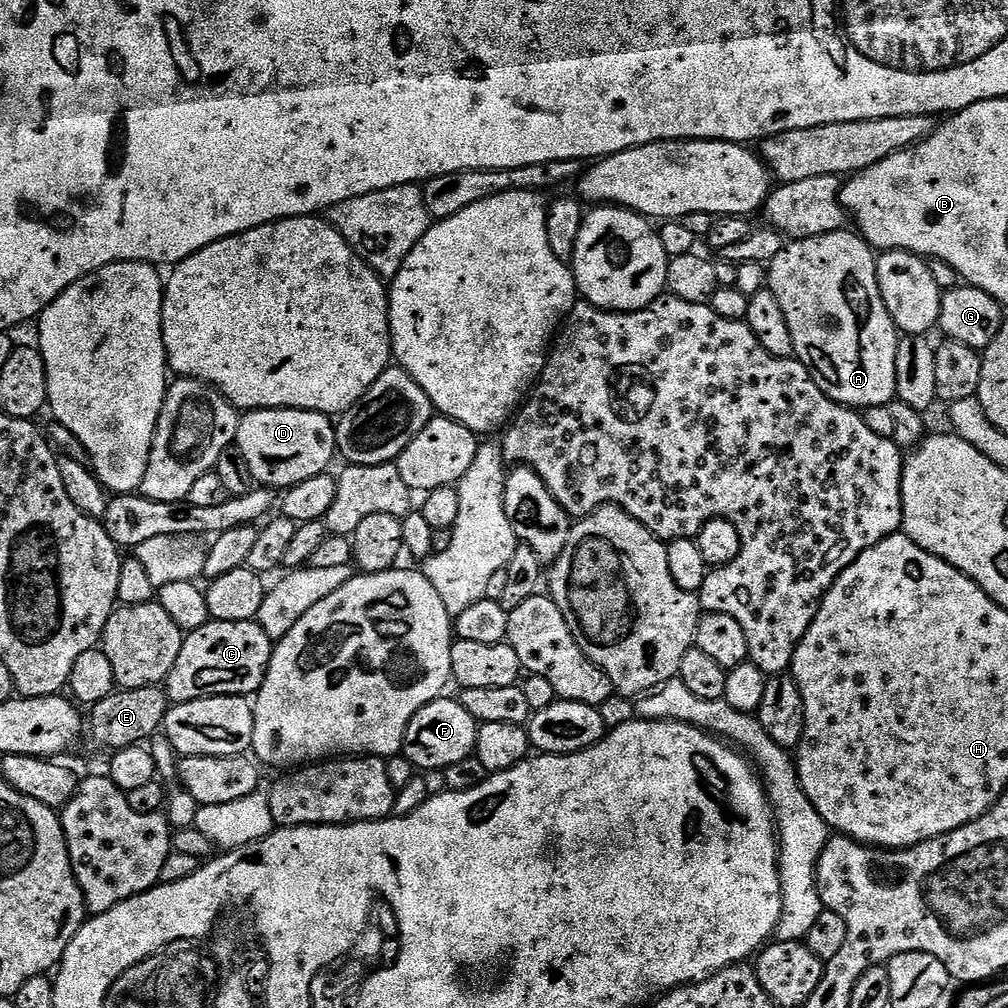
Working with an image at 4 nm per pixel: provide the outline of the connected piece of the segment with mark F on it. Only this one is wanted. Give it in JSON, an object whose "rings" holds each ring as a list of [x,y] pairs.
{"rings":[[[441,698],[432,700],[410,722],[404,735],[402,755],[418,770],[437,768],[443,770],[462,762],[476,751],[478,723],[460,704],[459,699]]]}

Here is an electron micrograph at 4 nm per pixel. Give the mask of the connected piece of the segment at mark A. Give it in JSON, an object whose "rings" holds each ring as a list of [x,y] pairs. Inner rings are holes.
{"rings":[[[841,230],[822,234],[818,238],[806,238],[785,243],[784,249],[767,265],[767,288],[778,298],[778,306],[782,306],[782,314],[786,314],[786,326],[790,326],[790,338],[794,338],[794,356],[810,370],[814,382],[834,402],[843,404],[845,408],[863,410],[891,405],[897,399],[896,395],[896,359],[901,337],[898,335],[896,323],[886,310],[886,302],[882,302],[882,290],[878,290],[878,270],[876,269],[877,253],[864,237],[852,230]]]}

